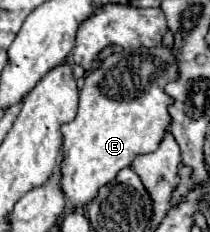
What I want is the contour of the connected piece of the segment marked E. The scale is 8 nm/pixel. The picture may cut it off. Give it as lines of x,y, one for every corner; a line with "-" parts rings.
166,45
156,47
136,47
136,49
116,49
112,55
108,55
102,61
102,67
88,73
84,79
84,87
80,91
80,103
78,113
74,121
62,125
64,135
64,159
60,165
62,171
62,191
66,193
66,199
74,205
90,203
98,189
106,183
110,183
120,169
130,167
134,157
146,155
156,151
160,145
160,139
168,133
168,123
172,123
172,117
168,115
168,107
172,105
172,97
164,91
166,83
178,79
178,63
174,59
174,49

